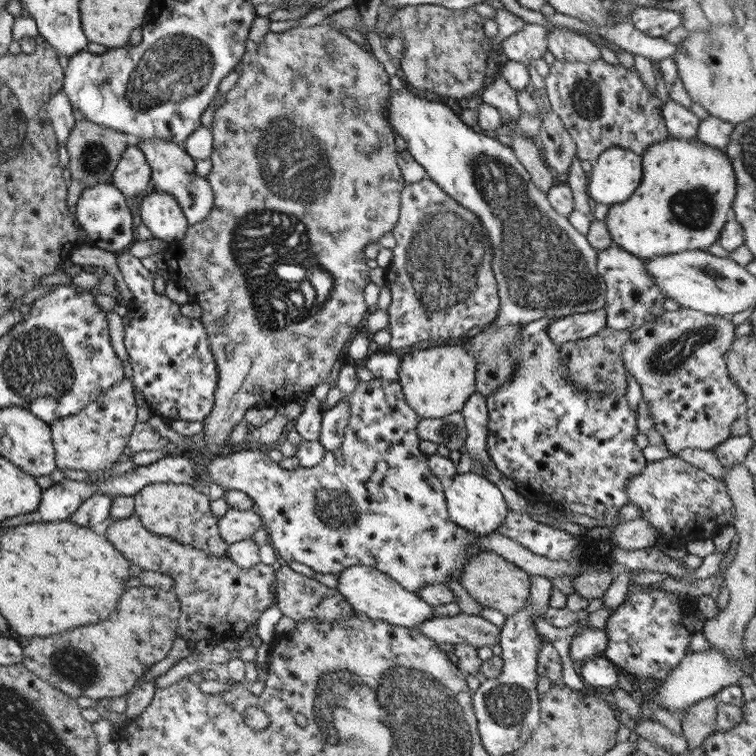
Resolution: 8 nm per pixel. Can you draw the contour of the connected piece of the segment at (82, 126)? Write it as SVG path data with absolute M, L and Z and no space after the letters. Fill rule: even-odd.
M85 119L77 121L71 127L71 132L67 135L65 143L69 176L72 180L80 182L83 189L107 183L108 179L112 177L113 169L121 157L121 153L129 143L129 137L123 132L99 126Z

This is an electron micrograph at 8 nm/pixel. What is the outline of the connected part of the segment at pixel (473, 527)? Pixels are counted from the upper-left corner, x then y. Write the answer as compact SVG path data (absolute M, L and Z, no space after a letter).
M471 471L455 475L451 484L444 488L444 498L447 514L453 523L478 535L493 533L505 518L507 511L507 503L503 501L501 491L489 480Z

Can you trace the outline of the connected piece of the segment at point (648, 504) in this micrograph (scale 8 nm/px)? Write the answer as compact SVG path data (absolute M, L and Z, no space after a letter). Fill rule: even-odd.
M674 455L648 462L641 473L625 482L625 496L657 531L656 542L660 544L685 546L695 539L711 539L721 526L733 522L733 506L724 480L712 478Z

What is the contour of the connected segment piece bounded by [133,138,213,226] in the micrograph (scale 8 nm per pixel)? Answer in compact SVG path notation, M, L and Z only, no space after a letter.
M137 140L134 146L139 147L150 168L150 179L155 185L157 193L169 194L176 200L187 225L198 224L209 213L213 202L213 193L208 181L203 176L195 174L194 160L183 151L178 143L171 143L165 140Z

